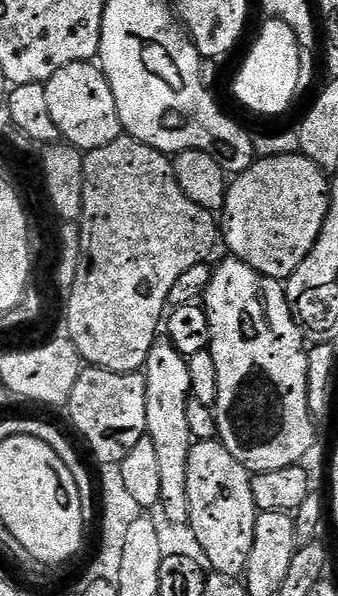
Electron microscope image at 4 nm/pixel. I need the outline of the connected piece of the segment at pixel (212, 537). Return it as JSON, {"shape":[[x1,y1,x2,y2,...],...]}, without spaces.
{"shape":[[215,438,191,443,188,454,188,528,194,531,194,540,202,547,205,563,221,576,241,577,252,554,259,511,252,498,250,477,251,473,222,445,221,440]]}

